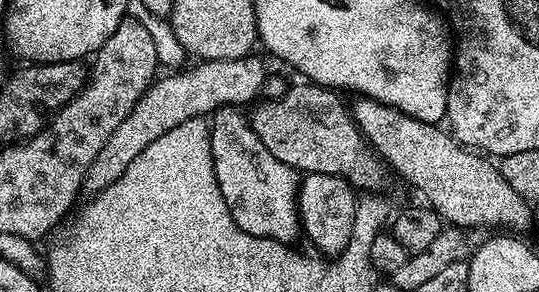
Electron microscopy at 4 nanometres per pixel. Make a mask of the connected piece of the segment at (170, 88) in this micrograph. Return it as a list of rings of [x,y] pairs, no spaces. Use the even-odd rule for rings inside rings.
[[[258,54],[240,59],[201,61],[196,67],[188,69],[166,74],[166,77],[163,75],[150,85],[85,172],[81,191],[83,197],[93,198],[116,182],[145,146],[150,146],[173,127],[180,126],[181,122],[207,117],[222,107],[246,106],[242,104],[252,101],[258,92],[263,91],[268,75],[268,69]]]

